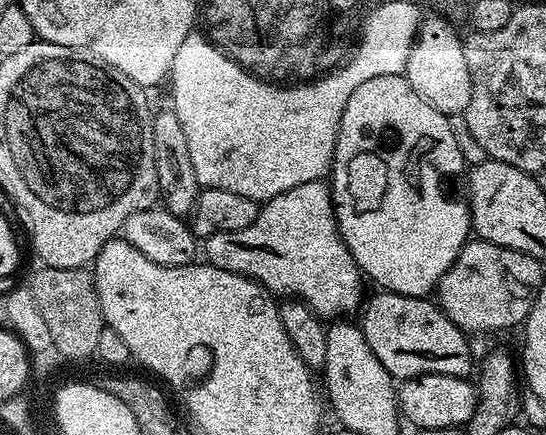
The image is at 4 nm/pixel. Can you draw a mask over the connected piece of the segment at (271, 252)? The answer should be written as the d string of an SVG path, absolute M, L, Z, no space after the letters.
M326 180L301 183L301 187L293 187L293 191L285 191L273 199L262 202L257 219L253 223L249 223L249 227L244 227L241 231L229 231L228 233L208 237L206 238L205 245L207 245L206 260L210 262L210 264L216 265L217 268L224 269L225 271L233 271L234 273L240 273L246 277L252 277L252 279L259 282L260 285L264 285L267 292L272 295L278 295L283 299L298 299L304 301L321 319L346 318L348 315L351 315L351 312L353 312L355 308L356 312L356 310L364 304L365 296L363 297L363 285L365 286L365 278L361 270L357 267L353 255L345 247L343 236L339 234L339 221L335 217L335 202L331 199L331 187Z

